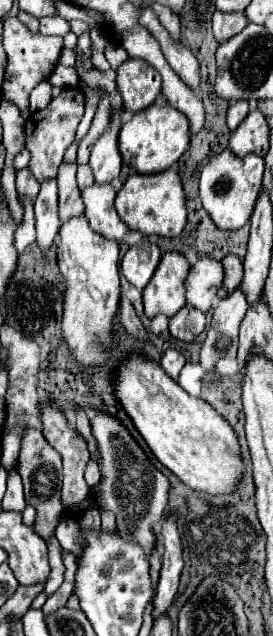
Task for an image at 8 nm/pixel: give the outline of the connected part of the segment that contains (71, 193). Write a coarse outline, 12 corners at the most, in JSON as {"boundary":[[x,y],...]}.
{"boundary":[[61,165],[59,219],[83,215],[83,199],[77,191],[77,165]]}

